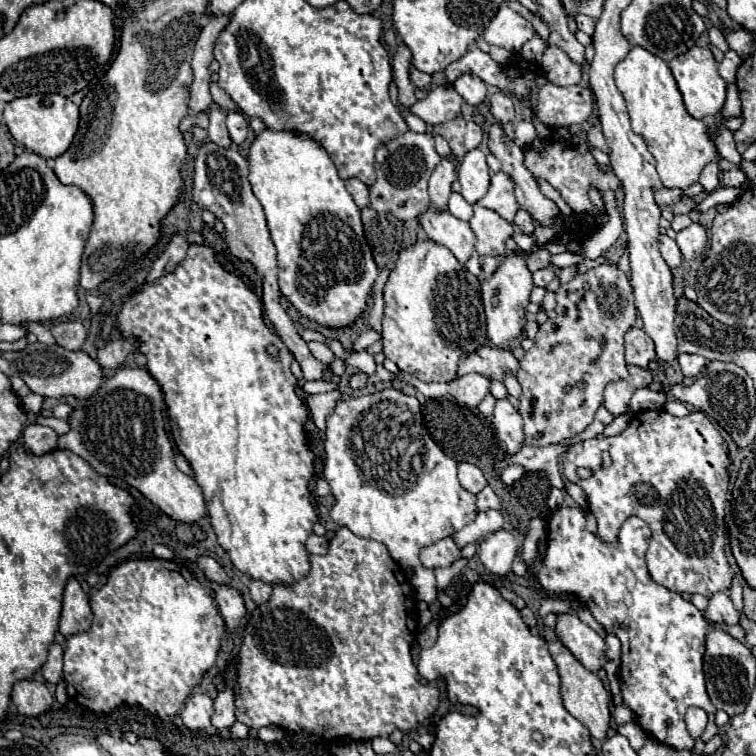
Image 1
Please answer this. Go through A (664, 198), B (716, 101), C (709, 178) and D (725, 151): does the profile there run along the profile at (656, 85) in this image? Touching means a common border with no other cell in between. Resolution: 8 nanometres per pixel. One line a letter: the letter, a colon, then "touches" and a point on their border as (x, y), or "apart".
A: touches (672, 188)
B: touches (681, 96)
C: touches (704, 166)
D: touches (717, 148)

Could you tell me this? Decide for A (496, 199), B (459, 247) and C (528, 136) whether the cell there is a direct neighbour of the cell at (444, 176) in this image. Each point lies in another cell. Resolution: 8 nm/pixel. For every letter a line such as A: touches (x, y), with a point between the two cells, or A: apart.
A: apart
B: touches (436, 211)
C: apart

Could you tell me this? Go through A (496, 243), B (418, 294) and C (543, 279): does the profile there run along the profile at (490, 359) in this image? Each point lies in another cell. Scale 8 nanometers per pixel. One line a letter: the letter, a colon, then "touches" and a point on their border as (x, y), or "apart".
A: apart
B: touches (468, 356)
C: apart

